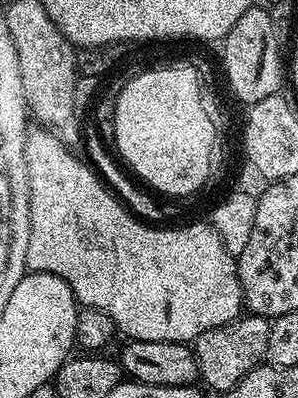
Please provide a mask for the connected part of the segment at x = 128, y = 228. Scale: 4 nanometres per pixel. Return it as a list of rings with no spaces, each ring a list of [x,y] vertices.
[[[35,127],[28,132],[25,143],[25,161],[28,164],[29,177],[29,245],[27,253],[27,268],[33,273],[52,273],[65,283],[73,291],[76,302],[80,306],[97,311],[105,311],[113,319],[116,330],[124,333],[124,338],[133,341],[181,341],[184,343],[194,342],[205,331],[213,327],[221,327],[225,323],[234,321],[236,317],[244,312],[243,288],[239,282],[239,266],[236,258],[221,243],[217,231],[210,224],[183,225],[180,229],[154,229],[155,225],[144,223],[116,196],[114,192],[101,180],[99,173],[86,160],[78,161],[71,154],[72,150],[64,145],[59,138],[54,137],[48,129]]]

